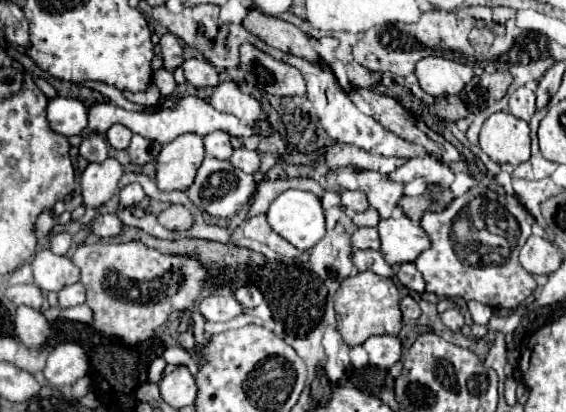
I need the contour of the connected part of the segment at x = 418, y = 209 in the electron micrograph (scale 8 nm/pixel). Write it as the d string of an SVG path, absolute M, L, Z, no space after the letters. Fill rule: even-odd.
M422 194L422 196L416 196L416 198L402 196L402 200L400 200L398 204L400 204L402 212L404 212L404 214L406 214L410 220L420 222L422 214L424 214L424 212L430 208L432 200L430 200L430 196L428 196L428 194Z

